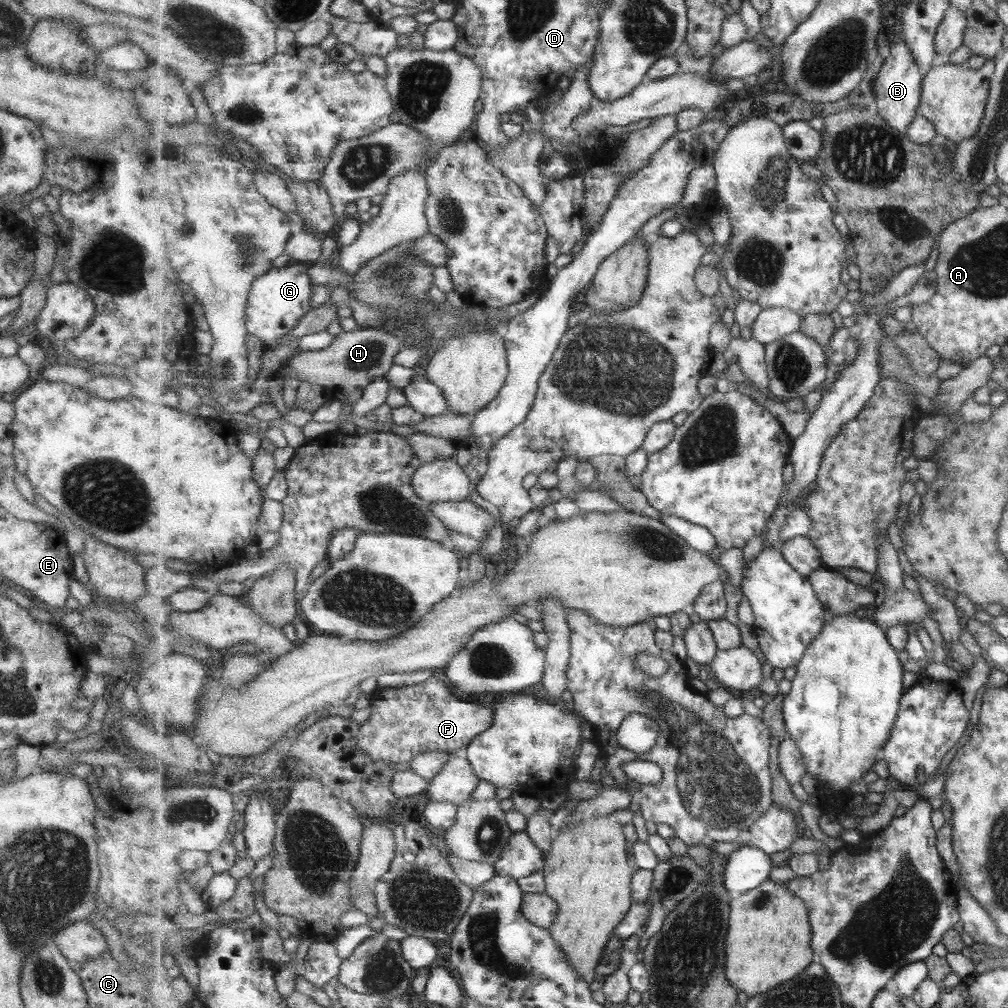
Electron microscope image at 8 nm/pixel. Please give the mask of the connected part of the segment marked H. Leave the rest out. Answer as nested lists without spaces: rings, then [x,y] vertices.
[[[370,327],[351,332],[341,331],[328,347],[316,351],[297,353],[287,363],[300,382],[318,384],[324,389],[327,400],[340,401],[344,405],[363,399],[366,388],[378,377],[386,376],[393,366],[393,358],[406,344],[406,338],[385,333]]]

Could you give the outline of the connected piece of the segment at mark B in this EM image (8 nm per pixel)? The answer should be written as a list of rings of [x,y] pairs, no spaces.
[[[895,35],[890,40],[890,55],[877,75],[874,91],[880,116],[887,120],[888,125],[897,128],[901,133],[907,133],[911,122],[917,118],[922,99],[923,79],[924,76],[921,75],[911,47],[904,37]]]

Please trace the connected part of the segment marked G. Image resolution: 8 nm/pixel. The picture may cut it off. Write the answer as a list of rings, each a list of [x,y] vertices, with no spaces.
[[[291,262],[256,279],[250,292],[250,302],[246,311],[248,332],[260,339],[264,345],[279,342],[300,323],[300,320],[313,308],[314,283],[310,279],[309,268],[301,262]]]

